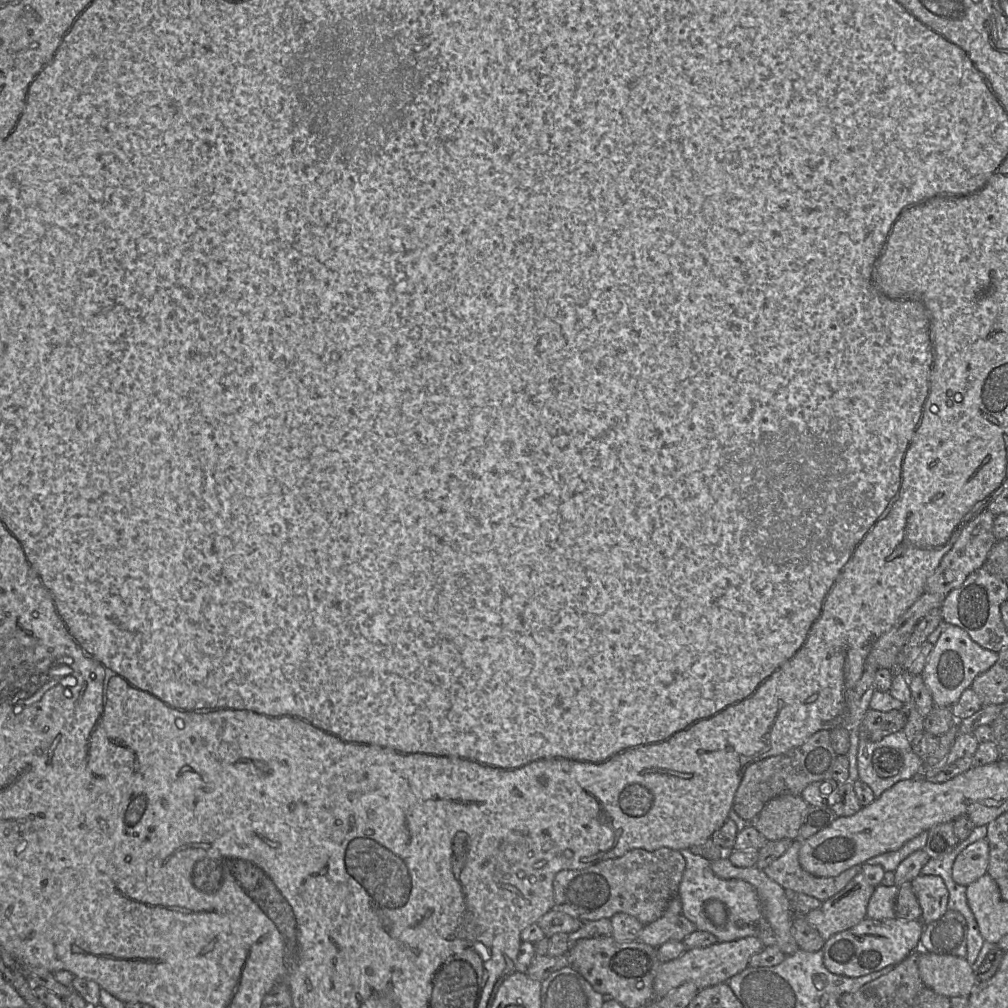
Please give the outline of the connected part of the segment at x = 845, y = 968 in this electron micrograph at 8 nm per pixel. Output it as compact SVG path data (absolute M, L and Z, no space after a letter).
M866 917L855 926L825 941L823 964L831 973L847 977L860 977L889 965L897 965L913 951L920 950L923 928L924 924L921 920Z

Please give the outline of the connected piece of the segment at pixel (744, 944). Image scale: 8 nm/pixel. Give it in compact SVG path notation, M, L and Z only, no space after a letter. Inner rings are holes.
M748 936L730 942L715 942L712 945L686 949L676 959L662 962L653 983L654 999L661 998L684 983L694 983L699 990L726 983L732 976L740 973L749 966L750 958L760 952L764 942L755 936Z

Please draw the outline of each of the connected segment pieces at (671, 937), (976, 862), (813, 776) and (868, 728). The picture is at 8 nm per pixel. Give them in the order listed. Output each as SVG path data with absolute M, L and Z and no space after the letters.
M663 914L655 921L644 925L637 940L657 948L665 942L683 941L695 930L696 926L683 914Z
M987 838L968 845L956 857L952 876L956 883L967 886L987 873L989 864L989 842Z
M819 730L800 746L751 763L743 772L732 809L743 820L751 822L768 801L781 795L801 795L810 783L831 779L837 756L831 745L830 730Z
M869 708L862 720L864 732L872 741L879 741L885 736L903 730L906 716L902 709L882 712Z

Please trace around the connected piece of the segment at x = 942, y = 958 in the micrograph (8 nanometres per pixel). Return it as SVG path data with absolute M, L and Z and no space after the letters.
M921 951L918 971L924 986L944 996L969 996L978 983L966 957Z

